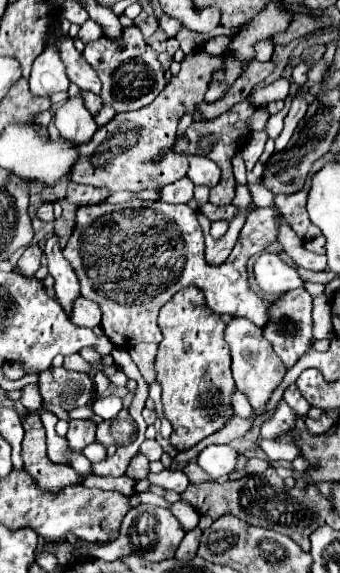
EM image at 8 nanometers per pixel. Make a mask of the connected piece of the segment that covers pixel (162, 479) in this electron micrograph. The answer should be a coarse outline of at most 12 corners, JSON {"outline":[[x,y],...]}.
{"outline":[[181,470],[149,472],[151,486],[183,492],[189,478]]}

